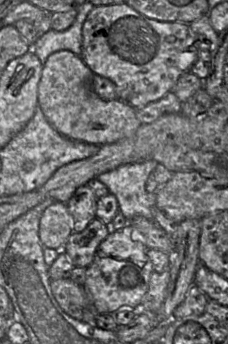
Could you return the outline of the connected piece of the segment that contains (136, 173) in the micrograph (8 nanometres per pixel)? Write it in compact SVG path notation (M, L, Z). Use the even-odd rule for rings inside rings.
M151 159L140 163L124 164L98 176L109 192L117 198L119 210L127 220L135 216L154 220L156 194L147 191L146 182L158 163Z

